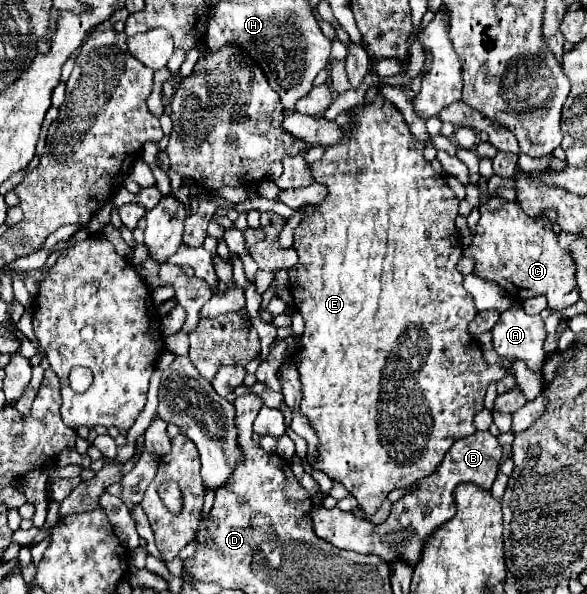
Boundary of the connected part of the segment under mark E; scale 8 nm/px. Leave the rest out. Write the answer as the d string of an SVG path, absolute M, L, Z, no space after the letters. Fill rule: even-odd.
M381 93L373 97L373 101L363 101L349 109L353 113L351 119L351 137L345 139L345 143L337 143L327 147L325 155L311 163L311 177L315 183L321 183L327 187L329 195L325 201L317 205L317 209L309 217L309 231L305 231L305 221L299 223L295 229L295 251L299 255L297 265L289 269L289 289L293 295L295 309L305 319L305 333L301 339L299 351L293 355L293 363L297 365L299 379L301 379L301 415L305 415L315 427L315 433L319 437L317 447L317 463L313 465L315 471L323 471L333 481L341 483L349 495L353 495L359 503L359 509L363 509L369 517L375 515L375 511L381 507L381 503L387 499L387 495L393 489L409 487L415 481L431 475L435 467L443 461L445 453L451 449L455 439L461 439L465 435L475 433L473 417L483 409L483 397L487 391L487 385L493 379L499 379L499 367L487 365L483 359L481 349L473 343L473 339L467 333L469 321L477 315L477 309L473 305L473 297L463 289L463 275L457 271L457 261L463 253L459 235L455 229L455 217L459 201L455 199L449 185L445 185L441 173L437 173L429 161L423 157L425 143L419 141L407 127L401 111L385 99Z

